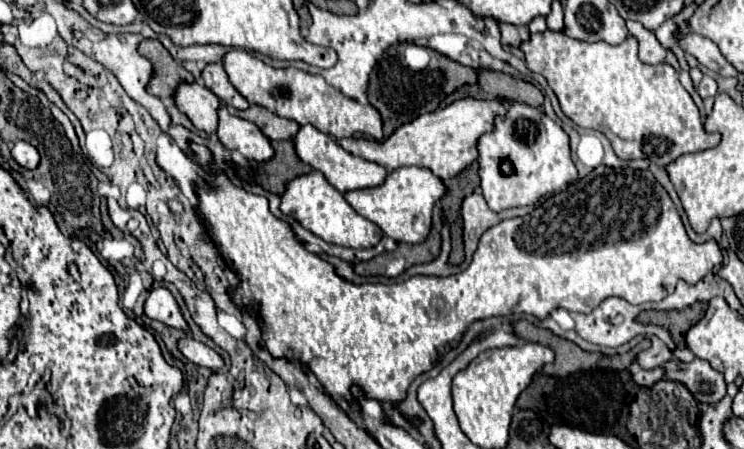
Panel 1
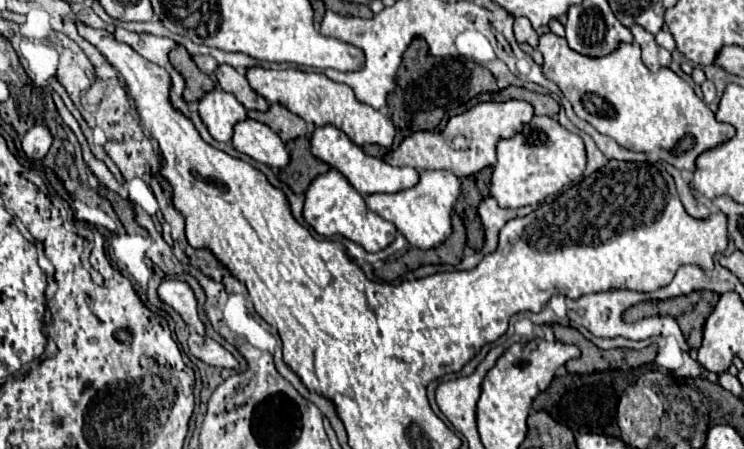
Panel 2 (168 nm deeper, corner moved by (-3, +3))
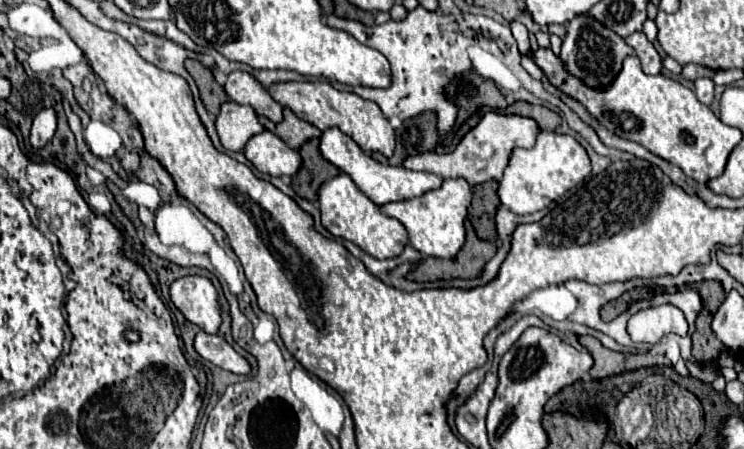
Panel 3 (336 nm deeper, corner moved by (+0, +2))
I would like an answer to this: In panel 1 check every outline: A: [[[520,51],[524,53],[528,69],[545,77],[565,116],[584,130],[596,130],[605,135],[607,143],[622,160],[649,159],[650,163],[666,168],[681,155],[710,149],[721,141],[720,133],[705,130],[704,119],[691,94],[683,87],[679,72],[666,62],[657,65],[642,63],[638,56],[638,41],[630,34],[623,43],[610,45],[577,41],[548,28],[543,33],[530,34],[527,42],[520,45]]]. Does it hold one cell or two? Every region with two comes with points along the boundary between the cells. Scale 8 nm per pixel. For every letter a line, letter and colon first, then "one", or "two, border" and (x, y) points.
A: one

